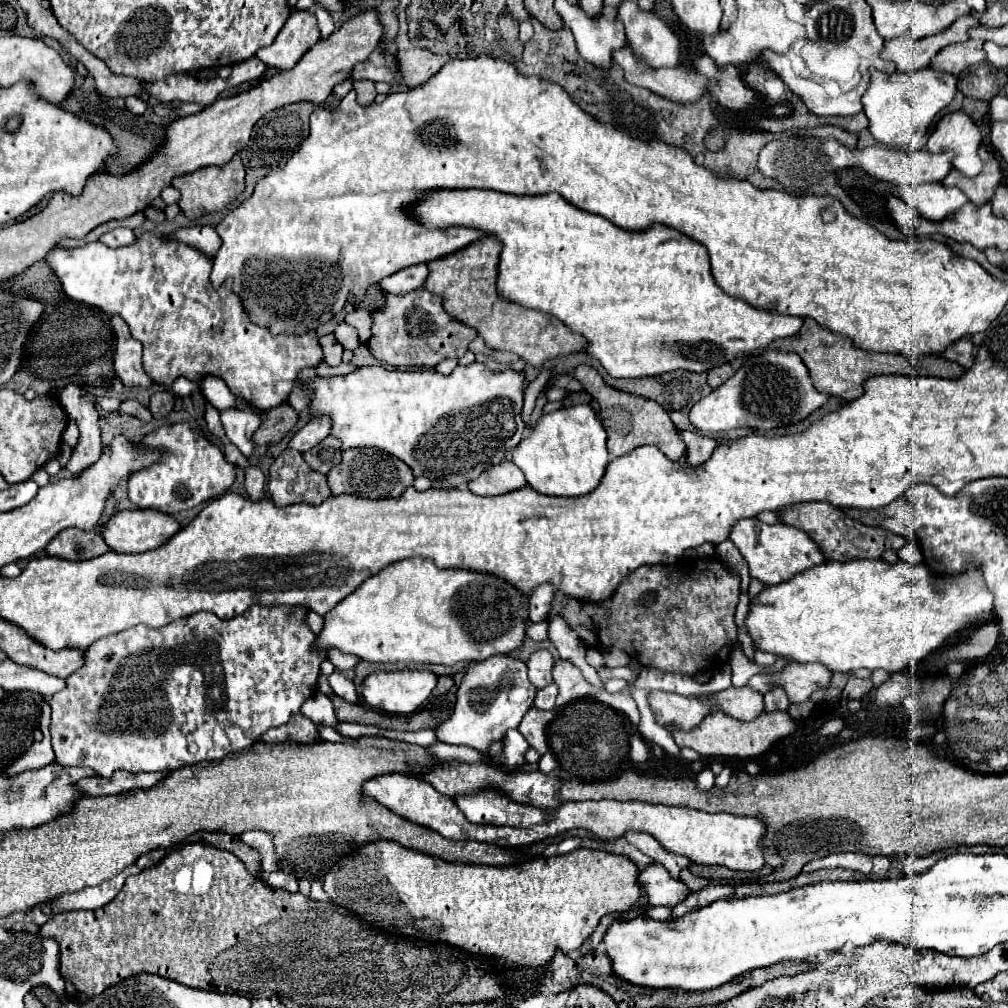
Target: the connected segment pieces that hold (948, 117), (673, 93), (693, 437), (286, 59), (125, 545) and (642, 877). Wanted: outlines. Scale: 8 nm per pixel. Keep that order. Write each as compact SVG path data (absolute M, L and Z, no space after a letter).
M957 110L957 112L945 114L945 116L937 122L935 130L931 132L931 136L929 136L929 140L927 140L927 150L933 152L933 154L937 154L937 152L947 152L947 154L951 156L951 164L953 164L957 170L961 170L965 176L977 176L977 174L981 172L981 166L983 166L981 158L977 156L979 144L981 144L981 132L979 132L979 128L975 126L975 122L973 122L965 112Z
M625 44L621 50L615 50L613 60L625 70L625 78L631 84L667 96L675 102L695 102L707 90L705 76L683 64L677 68L653 70L651 66L645 66L645 62L637 62L637 58L633 58L633 50L629 50L629 44Z
M681 432L685 444L687 444L687 462L693 466L701 466L709 460L713 450L717 448L717 440L707 434L697 434L697 432Z
M293 10L281 32L277 34L275 42L269 48L257 50L257 58L267 66L289 70L293 68L299 58L321 38L315 14L311 10Z
M121 510L101 528L105 542L115 552L149 552L161 544L165 544L171 536L175 536L183 526L175 516L161 514L159 510Z
M651 864L639 874L639 886L649 896L651 906L677 906L689 894L683 880L673 878L661 864Z

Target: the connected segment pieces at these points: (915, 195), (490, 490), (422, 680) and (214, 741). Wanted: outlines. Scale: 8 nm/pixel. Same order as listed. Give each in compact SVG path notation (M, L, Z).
M923 182L921 186L907 186L903 188L903 194L907 198L907 202L921 212L921 216L929 218L929 220L943 220L947 218L949 212L957 210L959 206L963 206L969 198L965 198L963 190L957 188L947 188L943 186L943 182Z
M503 460L501 464L481 472L481 476L471 480L467 486L473 494L479 496L499 496L523 488L527 486L527 482L521 470L517 470L517 466L511 460Z
M391 670L375 672L367 676L361 684L361 700L373 710L383 710L389 714L413 714L431 694L437 684L437 676L431 670Z
M251 606L237 618L221 620L201 611L159 630L135 626L101 638L85 650L85 666L73 672L67 688L49 702L57 762L89 766L101 776L109 776L115 770L177 770L247 750L263 732L289 722L291 714L299 712L301 704L315 694L319 668L327 654L313 654L315 634L305 622L307 612L307 606Z

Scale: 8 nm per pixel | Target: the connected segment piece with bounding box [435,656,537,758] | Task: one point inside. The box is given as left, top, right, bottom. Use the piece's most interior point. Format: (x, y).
(494, 695)

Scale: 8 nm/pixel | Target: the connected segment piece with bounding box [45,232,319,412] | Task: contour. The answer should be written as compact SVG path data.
M143 232L131 246L123 248L109 248L101 242L91 242L73 250L53 248L45 262L53 268L71 300L97 306L107 314L117 314L129 324L133 338L143 344L143 368L147 376L165 388L171 388L173 380L179 376L199 386L201 378L211 374L221 378L227 388L243 398L251 408L267 412L289 404L289 394L297 374L303 368L315 368L319 364L319 352L313 344L319 342L315 330L274 336L267 328L255 324L249 314L245 314L241 298L237 298L231 288L231 280L223 282L219 288L211 286L207 266L213 264L213 258L167 234Z

